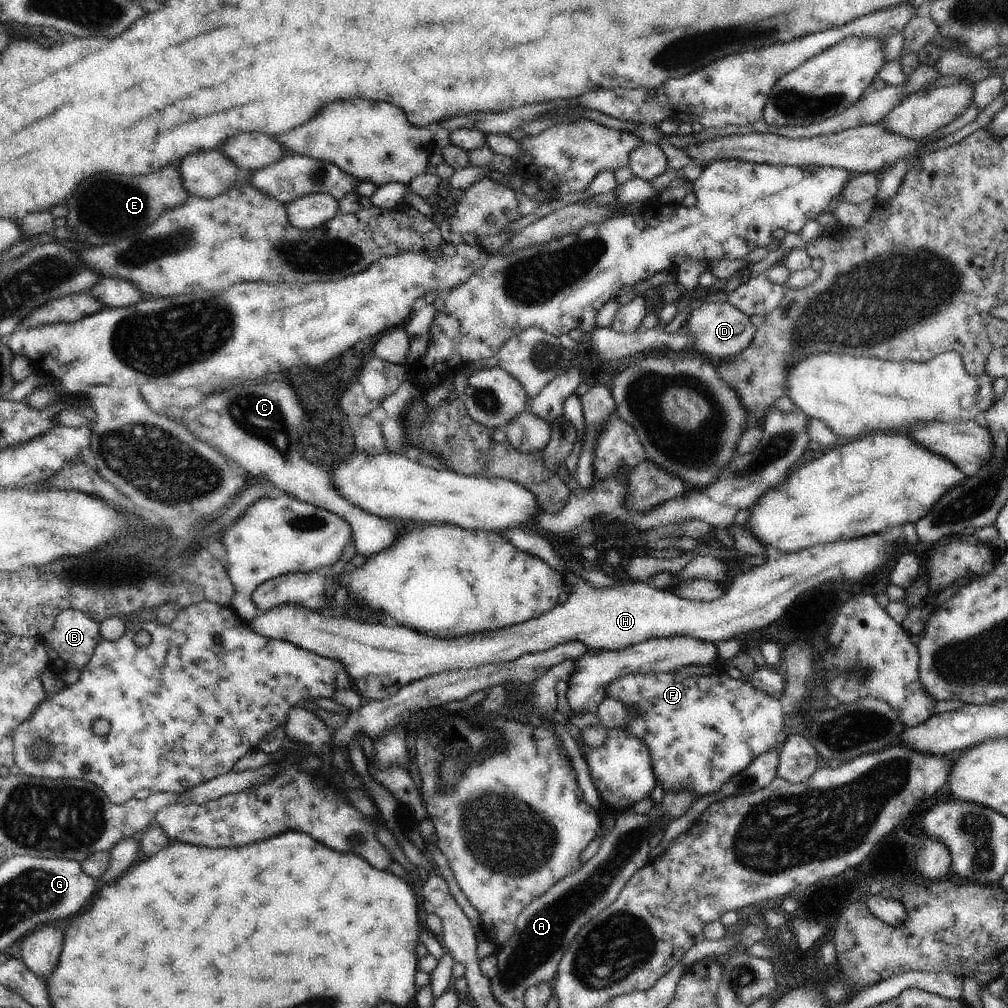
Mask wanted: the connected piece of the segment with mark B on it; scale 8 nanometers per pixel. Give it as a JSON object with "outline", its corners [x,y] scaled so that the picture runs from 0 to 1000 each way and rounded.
{"outline":[[[75,604],[62,605],[56,614],[55,622],[40,634],[49,651],[48,663],[58,672],[72,663],[80,666],[89,657],[94,643],[102,636],[99,630],[99,618]]]}

